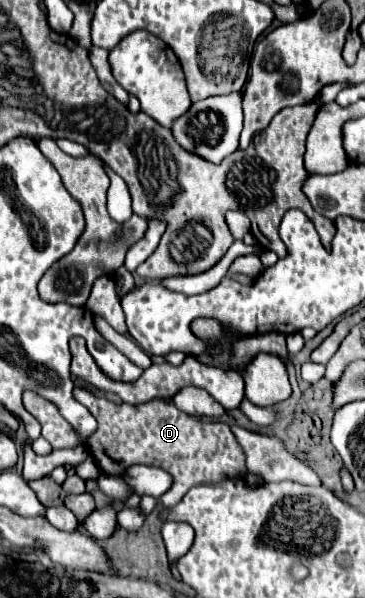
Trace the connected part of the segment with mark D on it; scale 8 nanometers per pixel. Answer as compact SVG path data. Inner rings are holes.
M75 389L73 393L99 421L99 429L85 441L85 445L101 471L121 477L135 463L165 469L173 477L172 487L160 498L165 507L175 506L193 485L219 483L223 479L233 479L235 475L247 475L245 453L231 427L225 423L197 421L179 411L171 399L153 399L141 405L117 405L103 397L95 397L87 389Z

